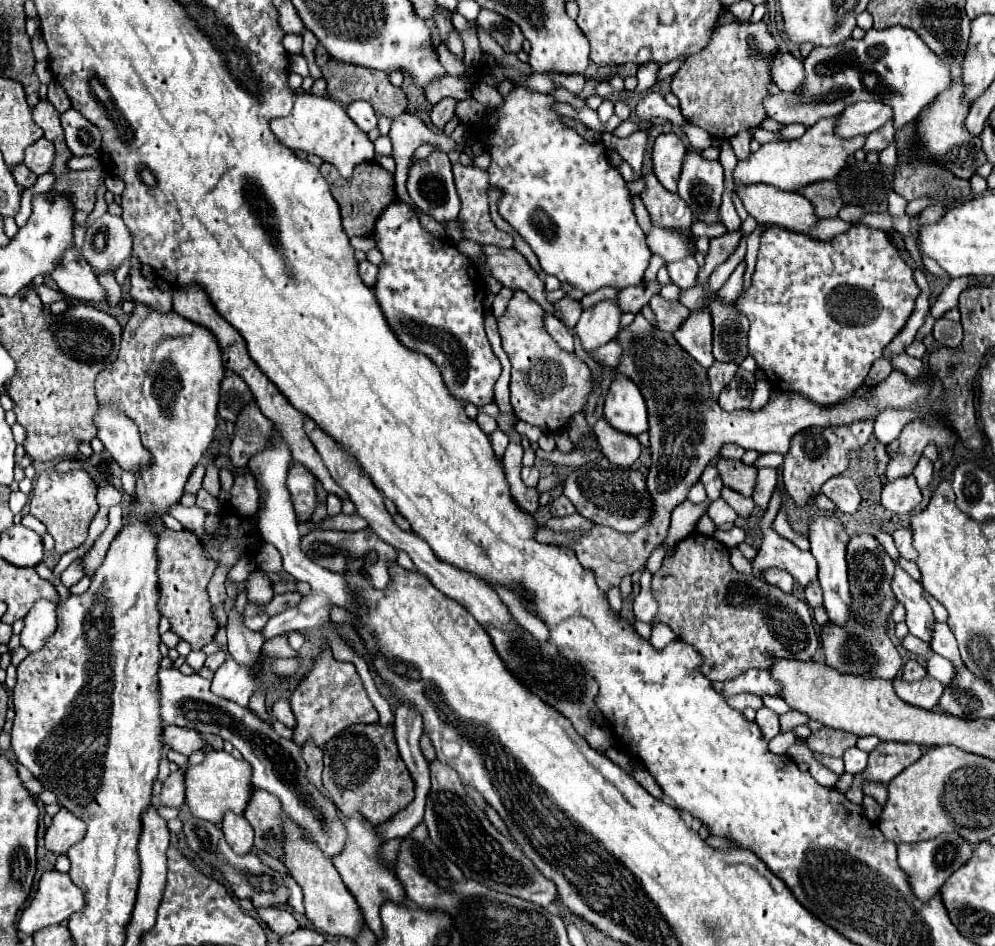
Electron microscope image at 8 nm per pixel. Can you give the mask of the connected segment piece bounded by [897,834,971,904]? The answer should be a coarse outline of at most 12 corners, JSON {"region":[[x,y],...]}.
{"region":[[957,834],[899,844],[899,866],[925,904],[971,858]]}

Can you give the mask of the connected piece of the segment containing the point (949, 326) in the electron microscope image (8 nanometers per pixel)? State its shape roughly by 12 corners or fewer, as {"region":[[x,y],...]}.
{"region":[[939,318],[933,338],[943,346],[957,348],[963,340],[959,322]]}

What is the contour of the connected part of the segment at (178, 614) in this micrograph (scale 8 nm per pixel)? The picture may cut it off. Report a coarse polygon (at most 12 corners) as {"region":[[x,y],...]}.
{"region":[[161,528],[159,612],[201,650],[213,640],[217,562],[189,530]]}

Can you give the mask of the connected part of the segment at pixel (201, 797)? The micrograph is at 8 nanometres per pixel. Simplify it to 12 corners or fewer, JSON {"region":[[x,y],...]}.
{"region":[[209,750],[187,766],[185,804],[219,824],[225,810],[243,814],[249,762]]}

